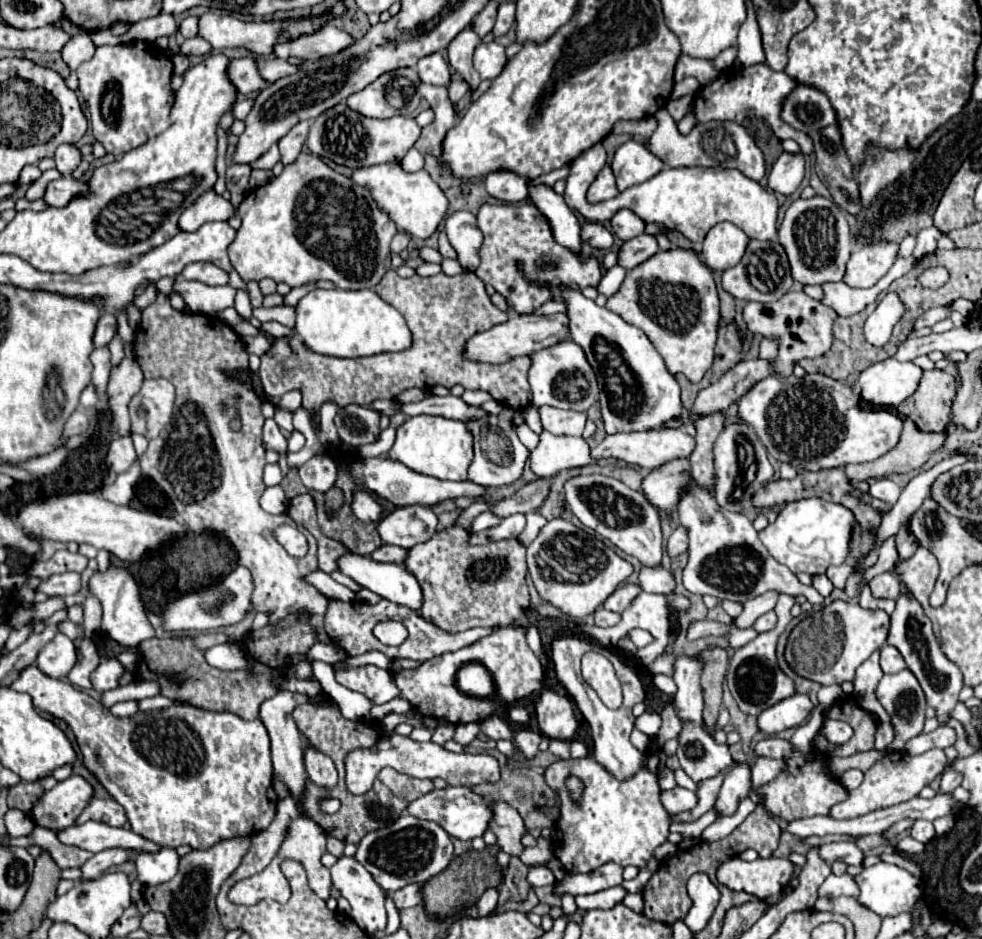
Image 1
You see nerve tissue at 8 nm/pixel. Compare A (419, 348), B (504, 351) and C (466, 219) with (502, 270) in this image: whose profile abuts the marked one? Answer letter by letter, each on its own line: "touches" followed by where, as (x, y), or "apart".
A: touches (479, 278)
B: touches (521, 314)
C: touches (481, 242)

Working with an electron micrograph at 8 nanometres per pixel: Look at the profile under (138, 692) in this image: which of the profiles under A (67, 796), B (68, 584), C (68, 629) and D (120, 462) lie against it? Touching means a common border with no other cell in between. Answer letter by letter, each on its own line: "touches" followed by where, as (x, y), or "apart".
A: apart
B: apart
C: apart
D: apart

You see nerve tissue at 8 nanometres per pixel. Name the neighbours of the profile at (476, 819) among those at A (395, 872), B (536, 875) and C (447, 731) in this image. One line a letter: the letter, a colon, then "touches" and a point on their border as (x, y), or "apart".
A: touches (430, 820)
B: apart
C: apart

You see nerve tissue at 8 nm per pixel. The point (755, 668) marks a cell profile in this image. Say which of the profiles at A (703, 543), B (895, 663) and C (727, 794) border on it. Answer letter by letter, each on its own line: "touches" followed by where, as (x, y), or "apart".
A: touches (788, 594)
B: apart
C: apart

